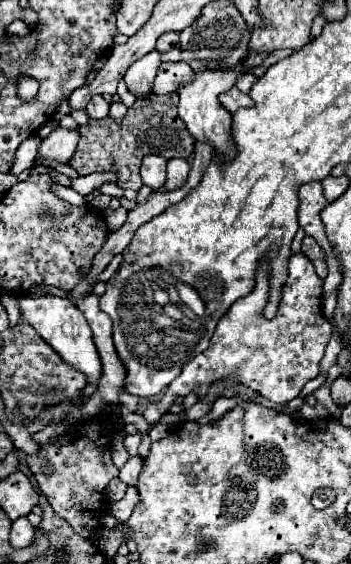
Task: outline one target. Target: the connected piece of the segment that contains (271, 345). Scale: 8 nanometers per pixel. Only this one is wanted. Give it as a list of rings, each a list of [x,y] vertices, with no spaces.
[[[299,253],[289,259],[289,277],[283,285],[283,295],[273,319],[263,319],[261,313],[267,305],[269,279],[265,269],[257,275],[257,285],[251,295],[233,303],[233,307],[221,317],[207,351],[199,353],[193,361],[189,361],[181,375],[167,387],[161,399],[153,401],[145,409],[147,423],[155,423],[169,411],[177,397],[187,397],[195,393],[197,399],[205,399],[209,387],[217,381],[235,377],[229,389],[223,389],[217,397],[235,397],[239,387],[247,387],[271,403],[289,403],[295,399],[307,381],[315,379],[319,373],[319,361],[323,359],[325,347],[333,335],[333,327],[329,319],[321,311],[321,293],[323,281],[317,277],[315,267],[309,259]]]

